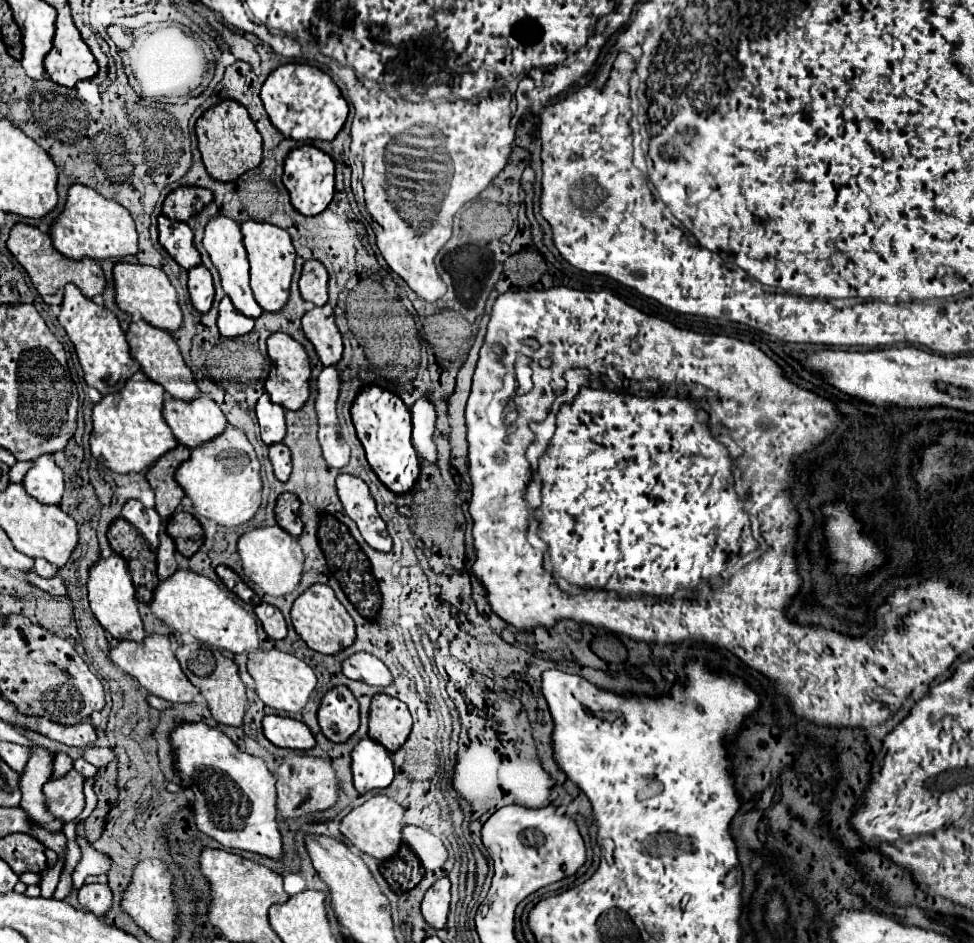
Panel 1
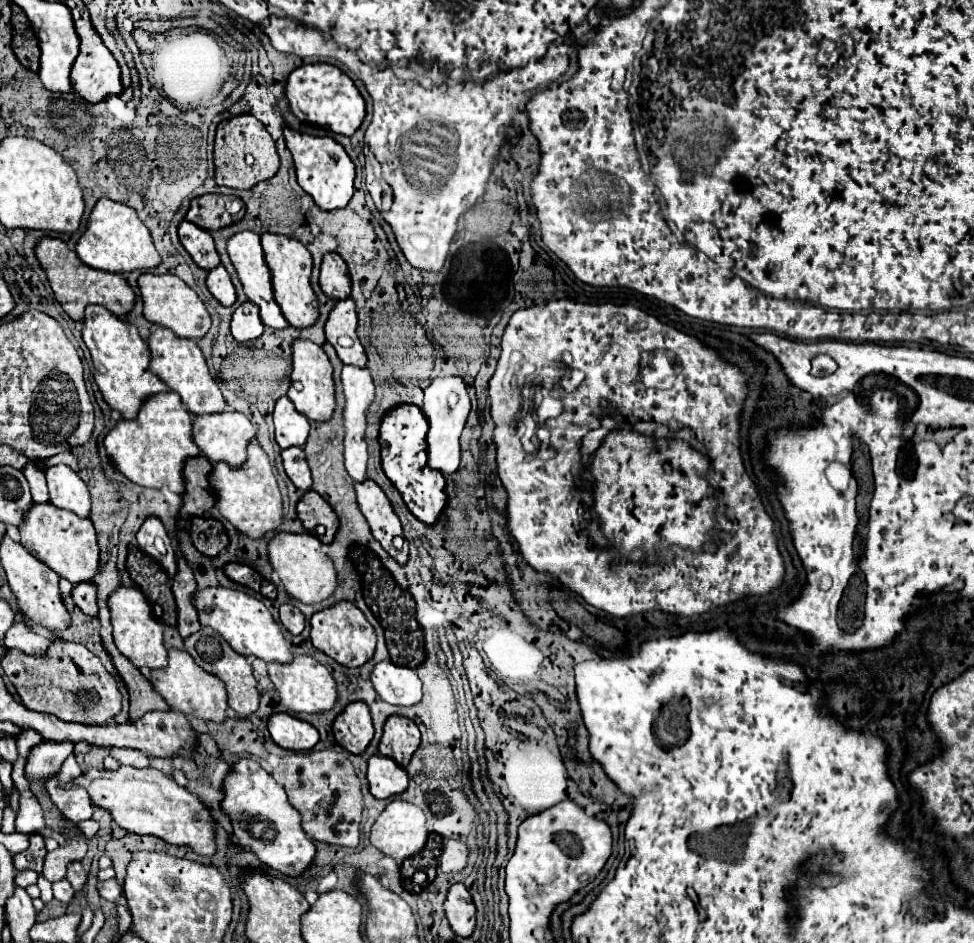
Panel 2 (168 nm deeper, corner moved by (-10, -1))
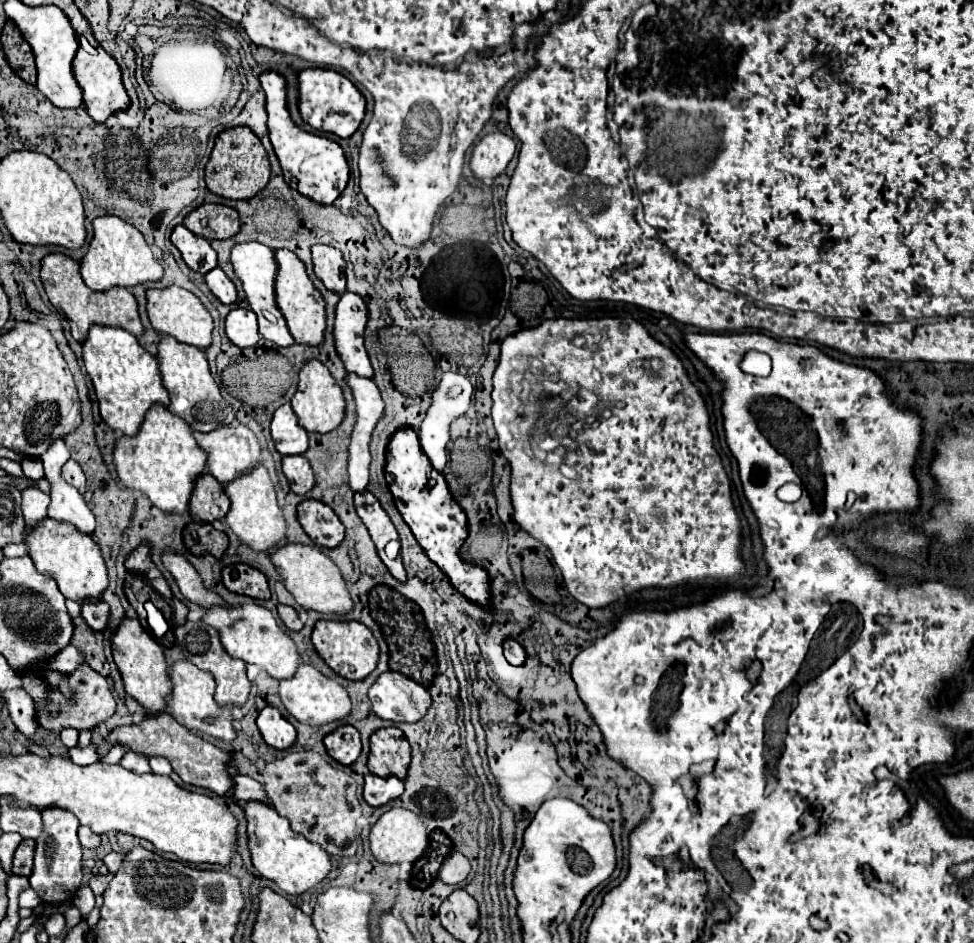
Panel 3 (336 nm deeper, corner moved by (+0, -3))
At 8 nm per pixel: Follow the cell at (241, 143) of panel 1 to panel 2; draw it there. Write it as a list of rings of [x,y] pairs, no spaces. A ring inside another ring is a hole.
[[[238,115],[218,125],[214,143],[216,183],[232,189],[252,189],[260,181],[268,181],[278,173],[280,157],[274,139],[254,115]]]

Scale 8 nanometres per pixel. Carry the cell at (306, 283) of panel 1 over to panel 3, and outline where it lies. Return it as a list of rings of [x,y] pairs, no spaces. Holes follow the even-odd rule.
[[[314,245],[312,263],[314,263],[316,277],[324,283],[328,291],[334,291],[340,295],[346,291],[346,275],[342,273],[344,259],[338,249],[328,245]]]

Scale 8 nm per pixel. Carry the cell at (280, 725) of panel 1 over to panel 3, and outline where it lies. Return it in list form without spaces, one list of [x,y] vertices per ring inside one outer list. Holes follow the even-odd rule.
[[[276,707],[262,709],[256,719],[256,725],[264,741],[274,749],[290,749],[296,743],[296,727],[290,721],[286,721]]]

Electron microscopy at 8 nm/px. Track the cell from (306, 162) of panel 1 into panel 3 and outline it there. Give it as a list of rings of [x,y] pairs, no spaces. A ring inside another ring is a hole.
[[[272,71],[264,73],[264,75],[260,75],[260,83],[266,93],[270,141],[274,145],[276,157],[282,165],[286,183],[292,189],[296,189],[298,193],[302,193],[304,197],[308,197],[320,205],[332,205],[336,201],[336,197],[344,191],[348,177],[350,177],[350,169],[348,169],[342,147],[332,139],[312,135],[312,133],[294,125],[294,121],[290,119],[288,109],[286,109],[286,85],[284,85],[282,75],[272,73]]]

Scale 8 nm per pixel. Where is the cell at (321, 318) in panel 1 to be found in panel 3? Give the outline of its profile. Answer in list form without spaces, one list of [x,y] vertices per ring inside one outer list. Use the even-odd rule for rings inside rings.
[[[344,293],[336,305],[334,345],[346,371],[372,377],[372,365],[364,349],[366,303],[356,293]]]

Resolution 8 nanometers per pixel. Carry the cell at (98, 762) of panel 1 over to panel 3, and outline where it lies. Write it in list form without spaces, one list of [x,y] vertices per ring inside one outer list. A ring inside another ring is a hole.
[[[130,749],[124,753],[124,757],[122,757],[120,765],[122,765],[124,769],[130,769],[130,771],[134,771],[134,773],[150,773],[148,757],[142,757],[142,755],[138,755],[138,753],[130,751]]]

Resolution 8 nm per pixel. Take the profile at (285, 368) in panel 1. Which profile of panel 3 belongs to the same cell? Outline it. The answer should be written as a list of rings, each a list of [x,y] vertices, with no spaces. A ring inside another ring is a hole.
[[[310,359],[302,365],[298,377],[300,377],[298,389],[290,401],[294,413],[298,415],[298,423],[306,431],[316,431],[316,433],[326,433],[326,431],[332,431],[334,427],[338,427],[338,423],[344,419],[346,403],[342,397],[342,389],[336,385],[330,371],[318,359]]]

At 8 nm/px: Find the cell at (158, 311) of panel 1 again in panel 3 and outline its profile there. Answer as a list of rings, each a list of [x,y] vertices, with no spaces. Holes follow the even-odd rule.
[[[166,287],[166,289],[148,289],[146,291],[146,311],[148,311],[148,319],[152,323],[152,327],[158,333],[166,333],[176,337],[180,343],[188,343],[200,349],[206,349],[212,343],[212,317],[206,311],[206,307],[200,303],[200,299],[182,289],[182,287]]]

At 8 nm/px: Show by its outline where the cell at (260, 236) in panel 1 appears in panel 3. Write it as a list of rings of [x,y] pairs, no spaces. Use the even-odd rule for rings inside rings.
[[[274,249],[274,259],[278,263],[278,275],[276,275],[276,305],[282,311],[288,329],[296,343],[306,345],[318,345],[324,335],[326,327],[326,313],[324,313],[324,299],[314,289],[312,281],[306,275],[304,263],[292,253],[290,249]]]

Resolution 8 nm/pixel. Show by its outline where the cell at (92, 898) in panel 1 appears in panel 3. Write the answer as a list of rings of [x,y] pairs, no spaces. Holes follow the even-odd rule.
[[[108,873],[108,875],[94,875],[92,879],[90,879],[90,889],[94,891],[94,895],[102,895],[104,891],[106,891],[106,887],[108,887],[108,883],[112,881],[112,873]]]

